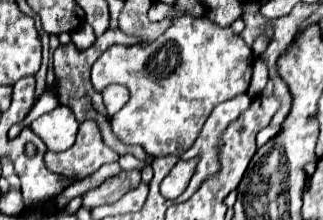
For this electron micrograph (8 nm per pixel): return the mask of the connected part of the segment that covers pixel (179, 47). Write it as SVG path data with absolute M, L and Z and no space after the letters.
M182 18L148 46L110 46L92 66L92 84L102 92L110 84L122 84L130 90L130 100L112 116L112 132L124 144L140 144L154 156L182 156L198 138L206 118L220 104L244 94L252 78L252 50L232 28L220 28L206 18Z

